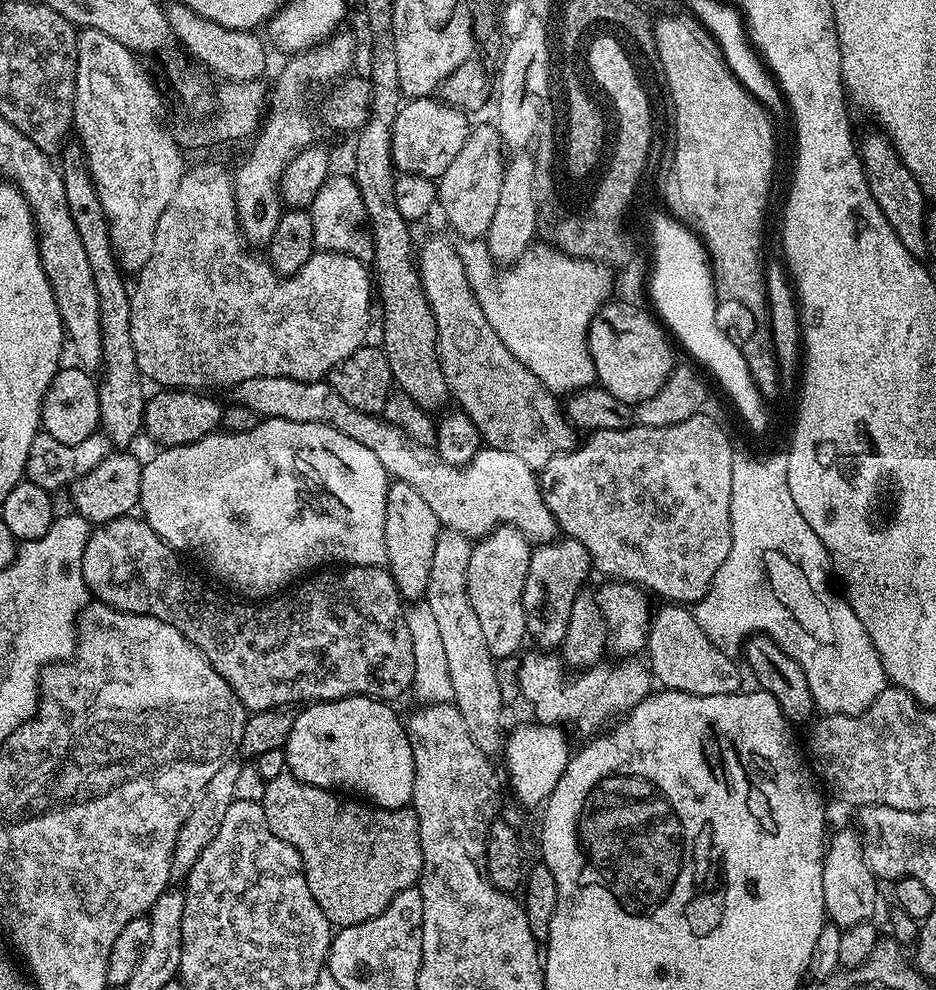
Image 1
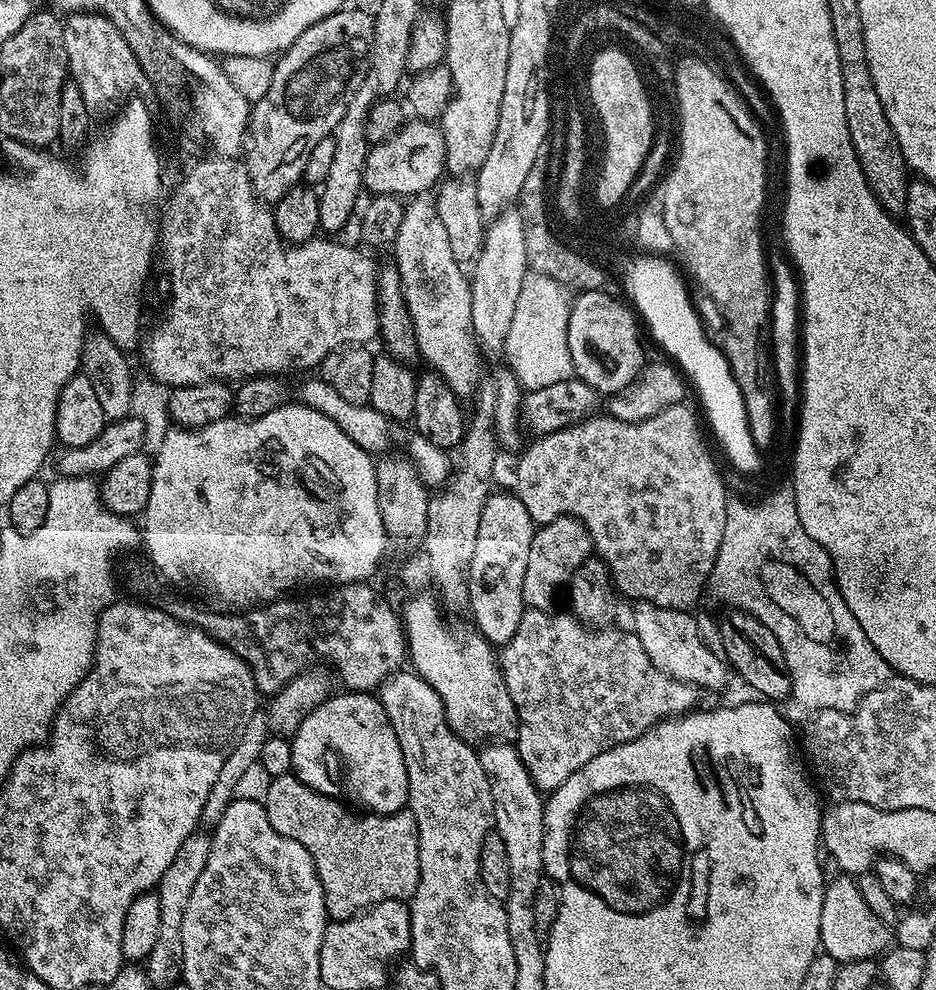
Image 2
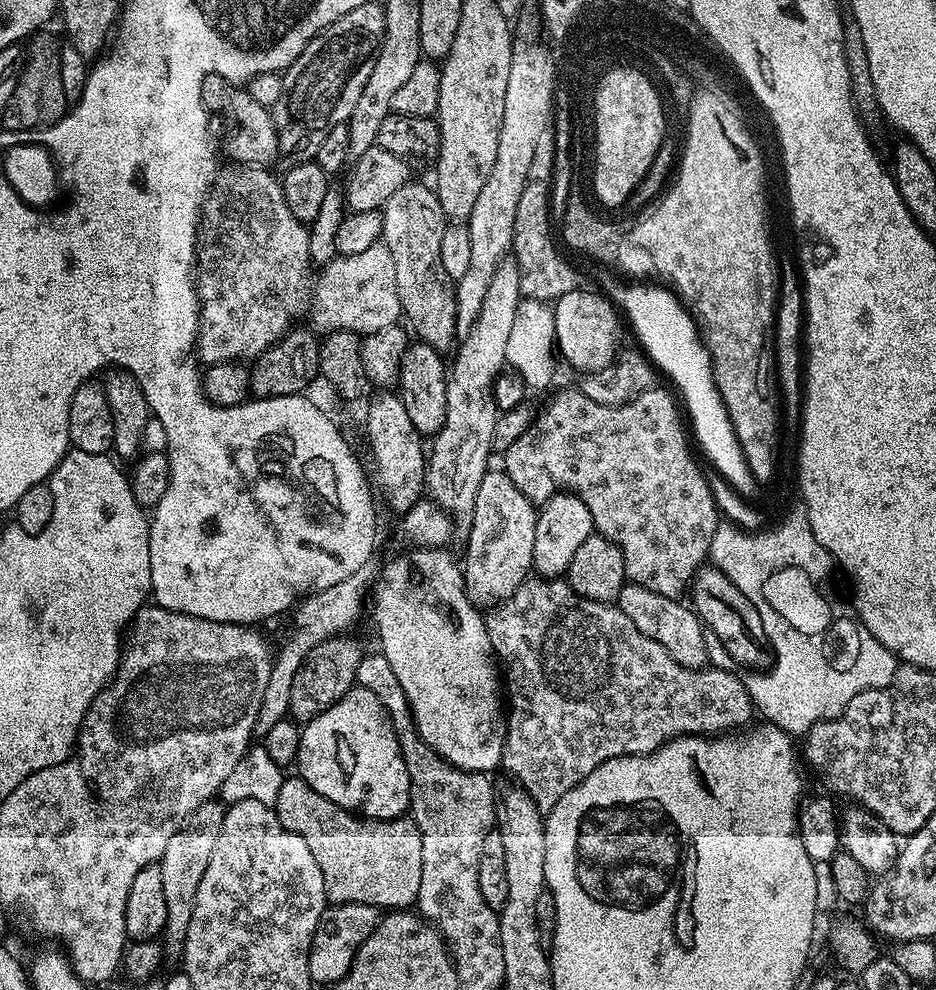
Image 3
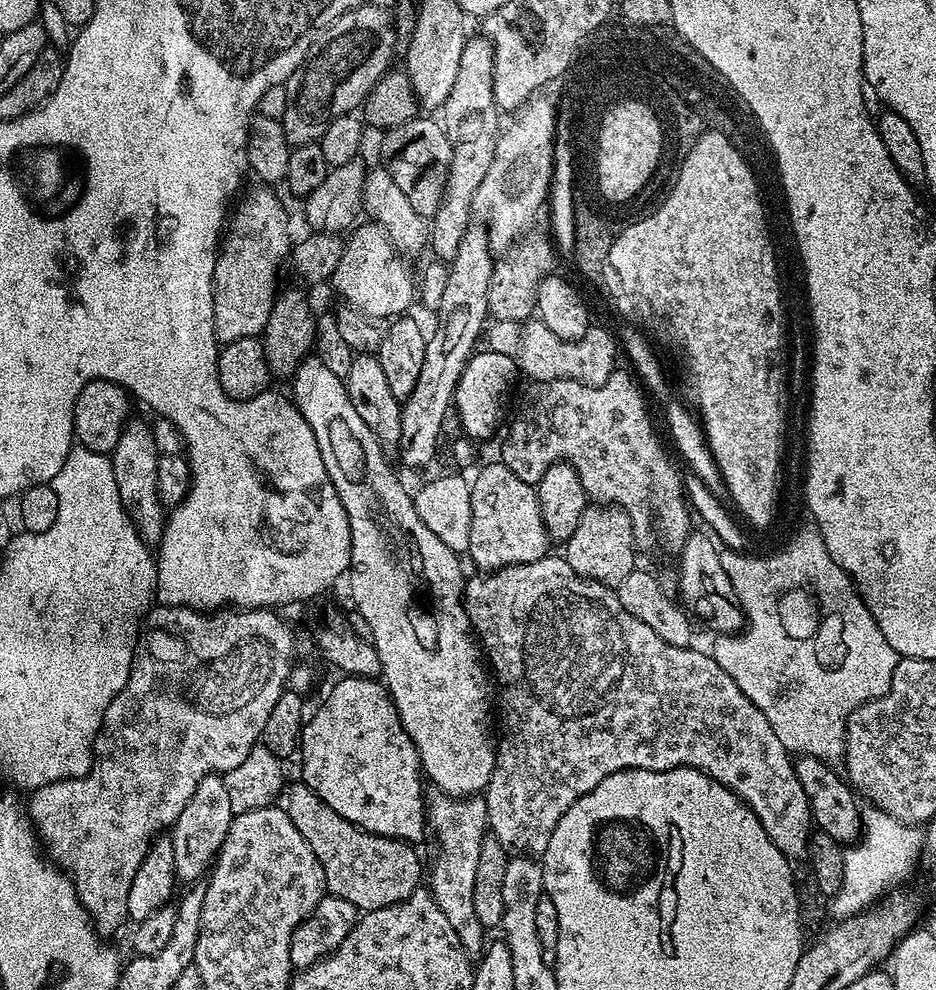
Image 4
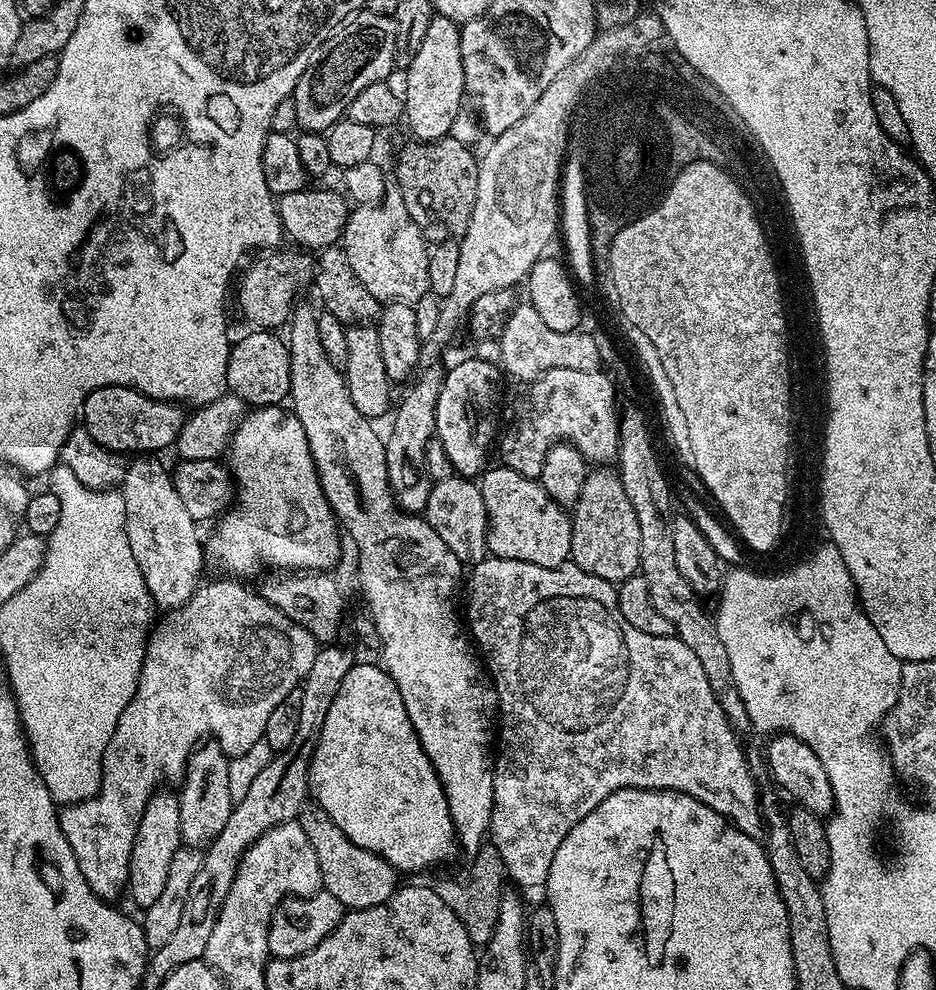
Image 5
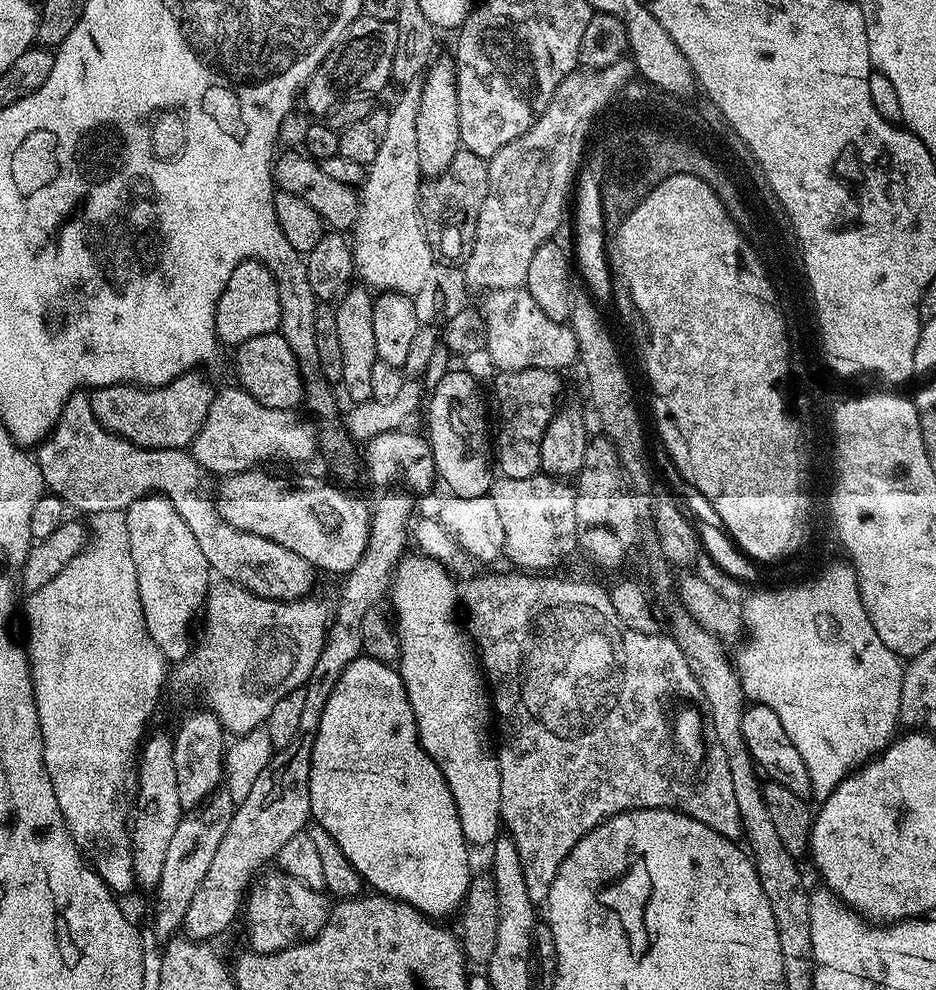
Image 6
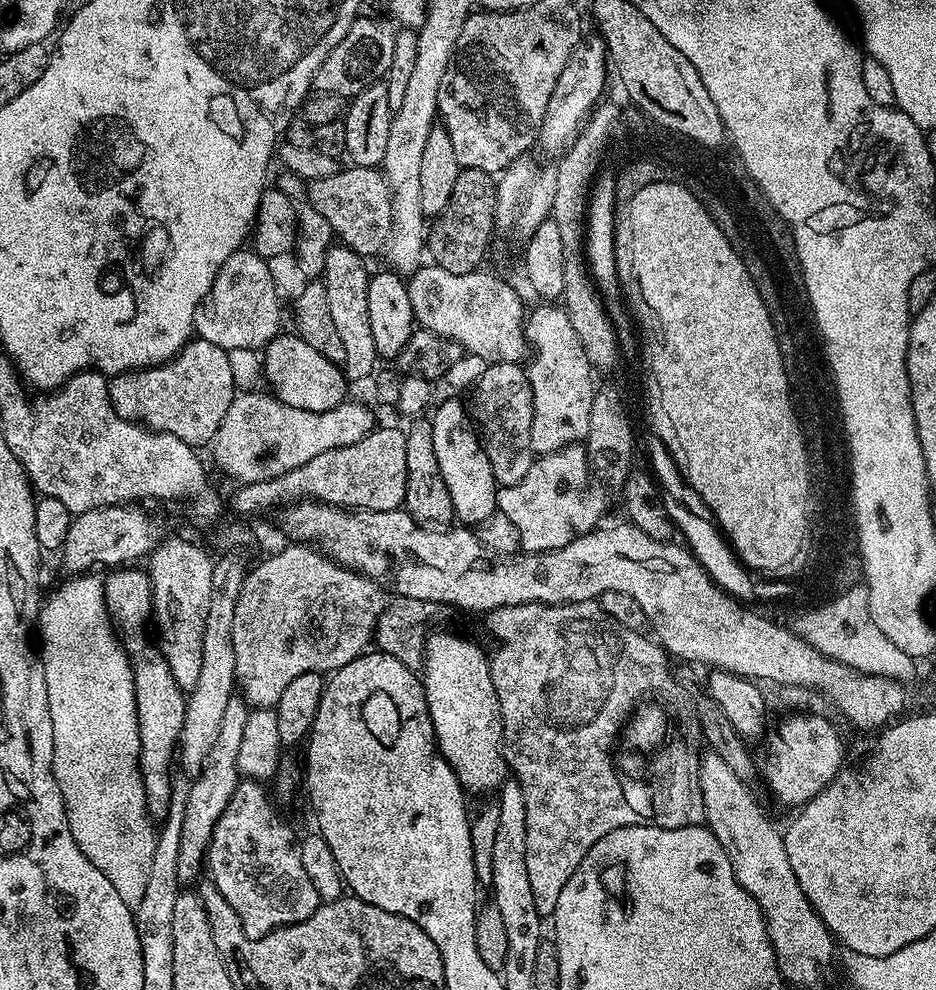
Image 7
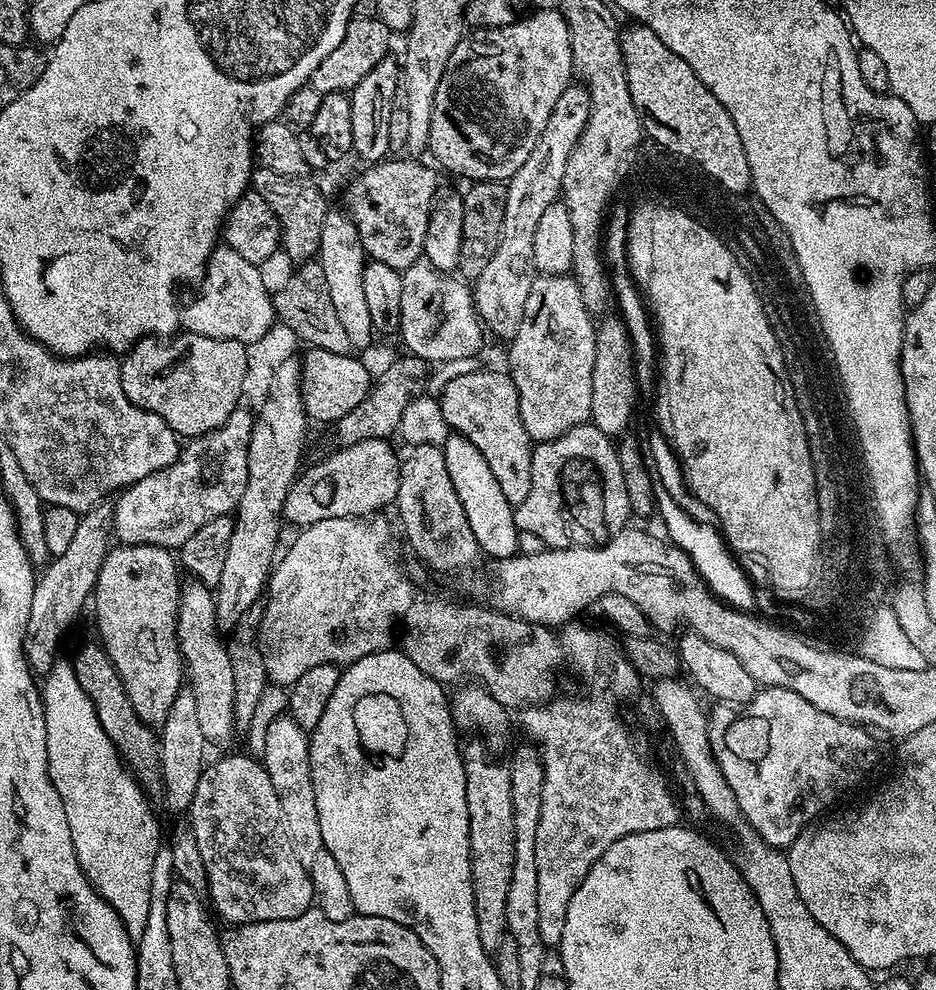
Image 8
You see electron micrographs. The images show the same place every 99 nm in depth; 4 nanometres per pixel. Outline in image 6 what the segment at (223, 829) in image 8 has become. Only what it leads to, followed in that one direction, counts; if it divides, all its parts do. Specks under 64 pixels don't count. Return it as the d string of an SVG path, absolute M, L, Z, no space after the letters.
M265 871L263 874L257 875L254 883L246 892L246 903L242 908L242 920L248 923L249 945L247 944L247 947L254 952L277 952L283 948L300 944L304 940L312 940L320 933L322 926L326 926L328 921L330 900L321 889L311 888L309 884L302 883L286 871L275 871Z

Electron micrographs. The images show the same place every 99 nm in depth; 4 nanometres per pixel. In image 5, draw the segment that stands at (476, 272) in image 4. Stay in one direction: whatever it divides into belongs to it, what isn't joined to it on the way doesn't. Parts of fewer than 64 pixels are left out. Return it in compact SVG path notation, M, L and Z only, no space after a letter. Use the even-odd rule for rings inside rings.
M439 367L426 369L419 373L416 385L408 392L408 397L397 403L391 417L392 429L384 440L386 454L386 474L392 495L396 497L397 508L413 514L423 513L428 504L428 495L434 480L428 474L426 462L427 443L436 436L435 408L438 406L439 391L445 373ZM397 407L397 408L396 408ZM396 412L396 417L395 416Z

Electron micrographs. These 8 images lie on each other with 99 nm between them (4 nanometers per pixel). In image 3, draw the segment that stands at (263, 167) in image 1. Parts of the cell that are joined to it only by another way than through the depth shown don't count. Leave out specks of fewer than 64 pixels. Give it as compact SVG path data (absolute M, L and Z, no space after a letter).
M366 2L362 6L358 6L354 10L350 10L341 18L341 20L335 20L329 28L323 28L321 32L314 39L307 44L302 50L302 54L298 54L298 58L291 66L284 69L282 73L282 79L284 82L284 92L278 98L278 102L274 102L270 109L272 113L272 121L276 127L276 134L278 136L278 146L280 147L279 155L285 156L285 161L297 164L303 160L311 160L315 157L318 146L322 142L322 138L326 138L326 134L336 124L345 123L348 119L348 115L354 110L354 102L358 102L358 94L362 94L362 86L366 86L366 78L370 78L370 70L374 70L374 58L378 54L380 49L380 43L382 42L382 34L384 33L384 10L379 3L372 4L372 2Z

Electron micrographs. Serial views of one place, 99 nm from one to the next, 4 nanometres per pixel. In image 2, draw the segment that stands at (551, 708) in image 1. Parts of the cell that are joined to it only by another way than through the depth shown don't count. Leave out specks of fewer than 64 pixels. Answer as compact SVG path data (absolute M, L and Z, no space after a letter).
M543 608L525 610L522 614L522 620L518 622L518 630L514 630L514 638L510 638L510 642L503 645L498 656L500 670L504 674L504 681L510 690L510 698L514 702L520 723L515 746L520 752L520 757L530 774L530 778L544 794L550 794L555 788L562 786L562 782L566 782L566 778L570 778L570 774L574 774L574 770L582 770L582 766L586 766L586 762L590 762L590 758L598 758L598 754L602 754L614 746L622 746L626 742L638 738L643 732L651 731L657 720L667 720L670 716L682 716L685 712L693 711L699 705L696 703L702 696L701 689L695 688L693 684L678 682L664 674L658 666L654 666L654 662L650 660L650 654L646 654L646 650L642 650L642 642L638 642L635 632L631 630L623 632L622 629L618 628L619 626L593 630L581 624L571 611L556 611Z

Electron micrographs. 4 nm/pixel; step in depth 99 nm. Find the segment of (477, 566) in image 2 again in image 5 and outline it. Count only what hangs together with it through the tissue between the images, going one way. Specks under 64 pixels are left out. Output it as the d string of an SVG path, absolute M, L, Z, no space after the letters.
M503 466L491 468L478 480L488 515L489 553L498 558L534 562L534 566L547 568L569 563L572 518L565 505L554 502L539 479L523 476Z

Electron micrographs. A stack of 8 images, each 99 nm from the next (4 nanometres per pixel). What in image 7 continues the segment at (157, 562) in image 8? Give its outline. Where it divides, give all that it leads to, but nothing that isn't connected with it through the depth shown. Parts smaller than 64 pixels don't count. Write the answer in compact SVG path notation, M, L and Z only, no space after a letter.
M120 566L106 576L104 597L108 603L108 615L112 617L119 635L122 637L124 651L132 663L134 678L134 698L138 714L138 738L140 739L140 773L142 786L146 790L146 806L154 818L167 814L171 798L174 761L178 756L180 735L186 718L187 706L185 689L174 682L170 666L155 643L148 641L144 631L149 631L152 620L152 583L147 571L140 572L136 566Z

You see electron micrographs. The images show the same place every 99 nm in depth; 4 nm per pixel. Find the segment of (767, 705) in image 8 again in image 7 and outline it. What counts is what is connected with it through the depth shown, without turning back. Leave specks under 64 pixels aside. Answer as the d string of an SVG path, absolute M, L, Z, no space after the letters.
M788 716L770 736L767 737L768 757L762 760L762 776L768 779L768 788L776 795L777 802L791 810L809 804L845 767L844 740L839 730L824 716Z

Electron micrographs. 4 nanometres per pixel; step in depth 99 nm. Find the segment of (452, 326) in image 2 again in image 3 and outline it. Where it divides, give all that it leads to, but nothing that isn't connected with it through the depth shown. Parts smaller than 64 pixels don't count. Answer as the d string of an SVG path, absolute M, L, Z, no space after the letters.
M409 182L407 184L403 184L403 186L401 186L398 190L394 190L394 194L390 194L390 198L382 206L382 215L384 217L384 235L382 237L382 242L390 250L390 258L394 258L394 278L398 278L398 298L400 299L400 311L403 319L405 321L408 319L409 322L412 323L413 329L411 328L411 331L413 333L416 331L417 334L420 335L417 337L419 337L423 343L429 344L430 346L434 346L435 348L439 348L441 350L447 350L448 347L451 349L453 347L452 339L457 339L458 336L456 331L456 294L454 291L453 281L450 280L447 274L443 272L442 259L439 258L439 254L441 253L440 245L442 243L442 236L446 227L446 217L444 211L442 210L442 202L438 202L435 191L433 191L429 185L427 188L424 184Z

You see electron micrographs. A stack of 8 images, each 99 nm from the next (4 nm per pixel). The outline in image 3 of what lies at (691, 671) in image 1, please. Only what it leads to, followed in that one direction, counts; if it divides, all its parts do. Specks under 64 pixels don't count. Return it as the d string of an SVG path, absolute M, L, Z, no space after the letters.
M631 582L622 586L618 599L618 607L622 614L626 614L630 622L634 622L634 626L638 626L642 634L646 634L646 638L654 638L654 642L658 642L658 646L662 646L666 654L674 658L674 662L687 668L703 668L709 663L708 644L704 641L706 629L695 611L687 603L680 603L684 602L677 598L654 594L654 590L646 590L646 586L638 586Z

